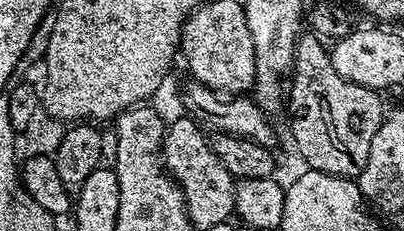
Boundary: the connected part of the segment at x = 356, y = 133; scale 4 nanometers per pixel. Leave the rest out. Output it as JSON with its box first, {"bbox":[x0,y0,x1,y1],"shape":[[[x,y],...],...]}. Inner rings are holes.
{"bbox":[286,33,386,179],"shape":[[[301,33],[286,86],[286,114],[292,117],[292,142],[307,169],[359,179],[370,160],[370,144],[386,117],[380,98],[381,91],[338,76],[329,47],[317,35]]]}

